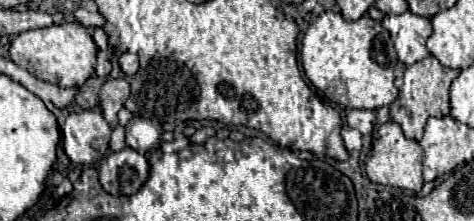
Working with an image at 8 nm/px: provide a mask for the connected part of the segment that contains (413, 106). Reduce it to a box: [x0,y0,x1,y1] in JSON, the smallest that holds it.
[390,56,458,140]

